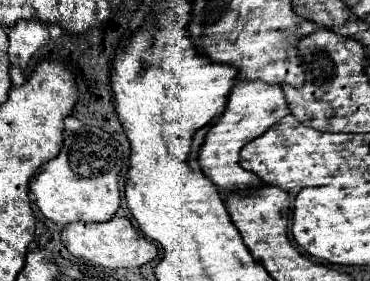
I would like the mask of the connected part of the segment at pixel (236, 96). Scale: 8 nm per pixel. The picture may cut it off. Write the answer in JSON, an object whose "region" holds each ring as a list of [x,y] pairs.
{"region":[[[238,81],[230,93],[226,111],[220,121],[208,131],[206,141],[200,149],[200,165],[204,175],[226,193],[230,191],[256,191],[260,187],[260,179],[256,179],[250,171],[244,171],[238,163],[240,149],[250,143],[250,139],[264,135],[272,125],[276,125],[282,117],[290,115],[288,101],[280,89],[280,85],[264,83],[264,81]]]}

